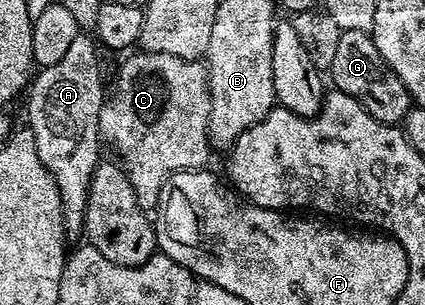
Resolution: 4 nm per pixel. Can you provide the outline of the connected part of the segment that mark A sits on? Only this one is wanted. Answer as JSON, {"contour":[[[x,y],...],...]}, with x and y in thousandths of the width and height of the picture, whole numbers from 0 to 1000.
{"contour":[[[184,115],[176,141],[167,141],[162,164],[148,177],[148,193],[127,213],[104,216],[75,256],[64,292],[64,420],[82,443],[82,495],[92,521],[101,521],[101,548],[120,561],[129,613],[139,613],[153,774],[162,784],[193,774],[205,639],[242,492],[233,377],[252,328],[252,292],[247,305],[247,266],[238,256],[238,200],[228,190],[226,157],[231,151],[216,118]]]}

